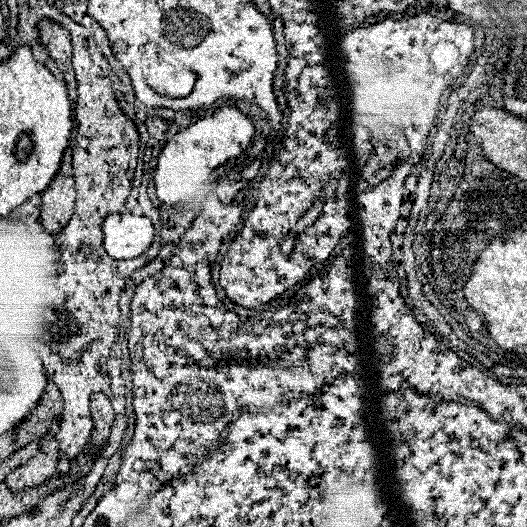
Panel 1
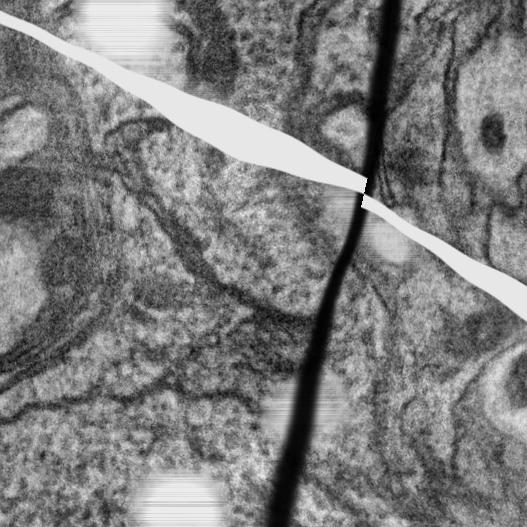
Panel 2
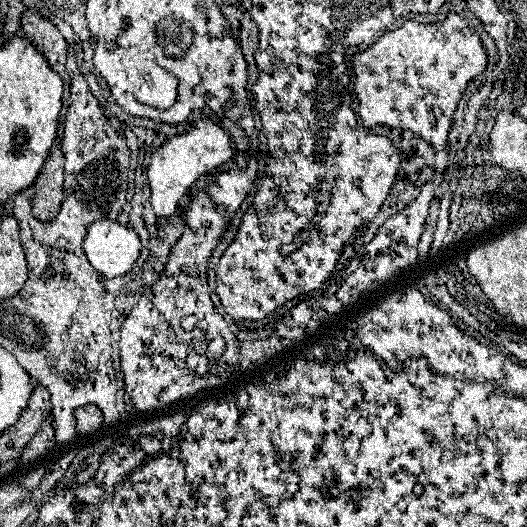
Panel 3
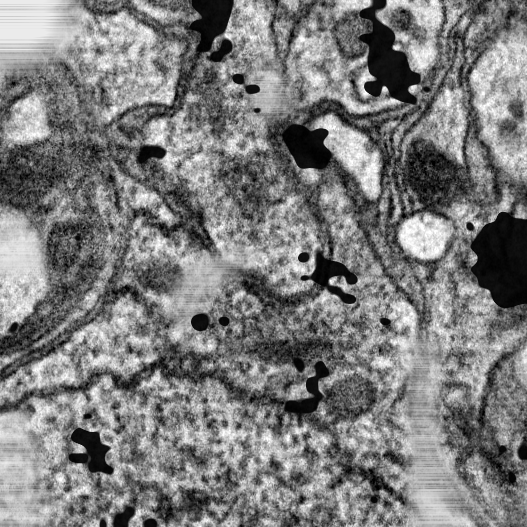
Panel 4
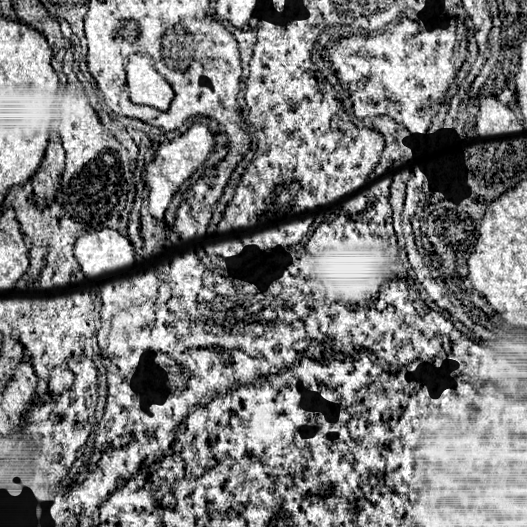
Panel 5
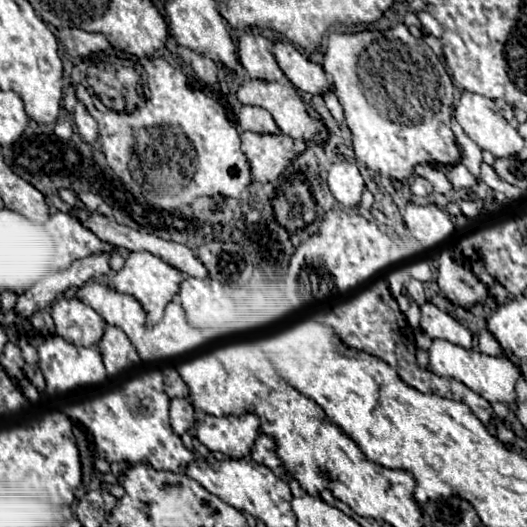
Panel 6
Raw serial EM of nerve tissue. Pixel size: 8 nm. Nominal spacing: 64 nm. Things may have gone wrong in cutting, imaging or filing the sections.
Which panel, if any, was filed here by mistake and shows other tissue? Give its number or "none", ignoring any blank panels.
6

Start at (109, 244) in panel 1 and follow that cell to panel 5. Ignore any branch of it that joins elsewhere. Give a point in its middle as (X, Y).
(102, 257)

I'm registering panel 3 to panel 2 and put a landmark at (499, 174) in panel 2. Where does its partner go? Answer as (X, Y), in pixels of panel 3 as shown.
(8, 186)

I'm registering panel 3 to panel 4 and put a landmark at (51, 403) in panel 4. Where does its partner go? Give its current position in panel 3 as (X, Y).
(468, 389)

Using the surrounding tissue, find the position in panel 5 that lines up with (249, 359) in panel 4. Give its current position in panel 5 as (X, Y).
(272, 339)

